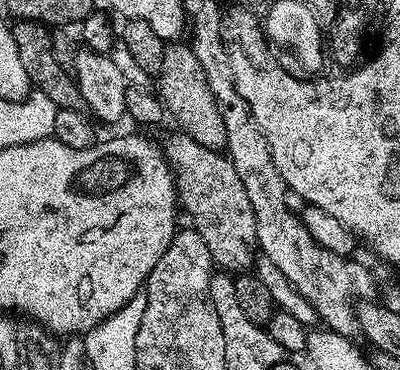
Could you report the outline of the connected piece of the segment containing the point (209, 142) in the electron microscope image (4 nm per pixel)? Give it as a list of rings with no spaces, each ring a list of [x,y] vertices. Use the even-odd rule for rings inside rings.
[[[172,41],[165,46],[158,78],[160,101],[164,104],[165,112],[170,119],[176,122],[173,124],[185,135],[194,137],[198,145],[211,151],[223,152],[226,148],[226,125],[218,113],[218,105],[214,105],[210,87],[206,85],[206,73],[202,73],[202,65],[198,62],[198,57],[194,57],[187,42]]]

